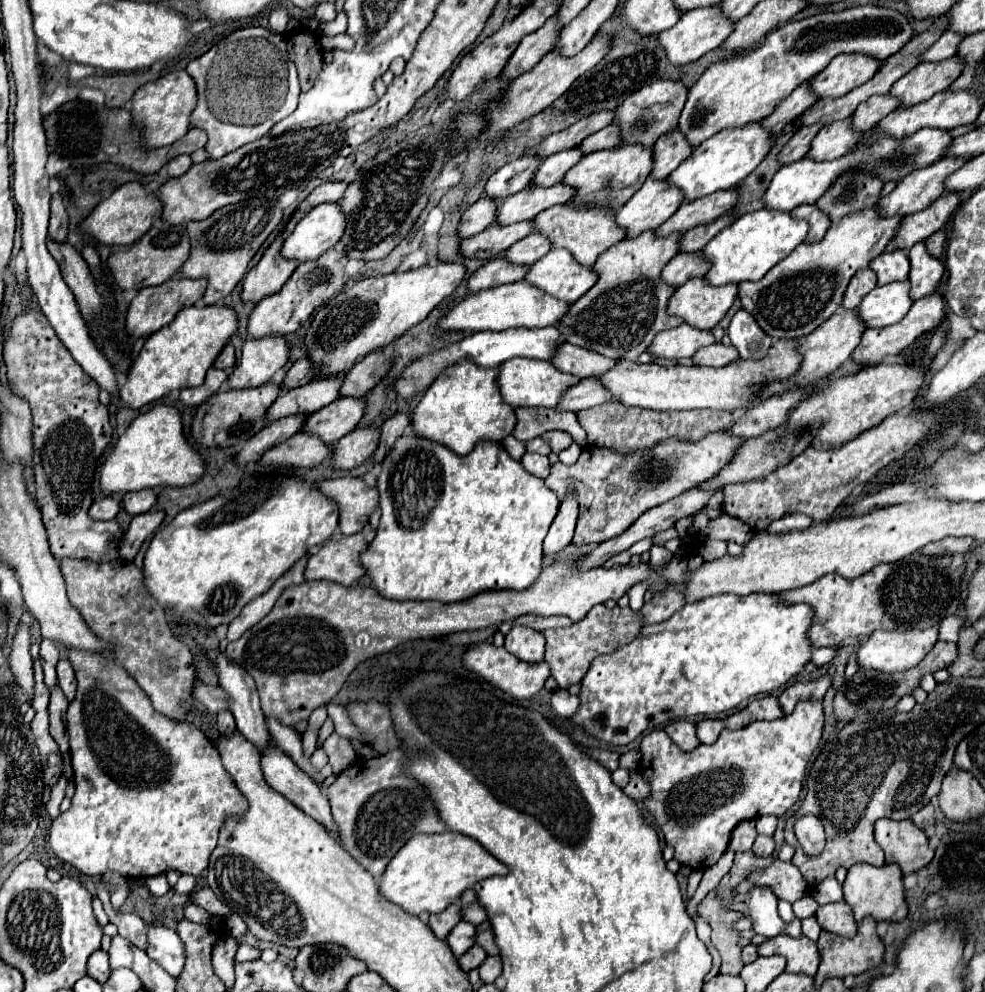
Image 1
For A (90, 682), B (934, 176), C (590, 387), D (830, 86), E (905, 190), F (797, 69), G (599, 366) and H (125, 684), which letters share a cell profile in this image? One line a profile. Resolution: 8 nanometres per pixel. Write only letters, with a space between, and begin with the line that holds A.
A H
B E
C
D
F
G

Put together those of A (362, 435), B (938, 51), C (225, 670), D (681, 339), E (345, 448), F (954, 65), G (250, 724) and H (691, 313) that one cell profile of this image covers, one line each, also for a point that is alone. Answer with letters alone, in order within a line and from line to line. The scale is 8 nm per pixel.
A E
B
C G
D
F
H

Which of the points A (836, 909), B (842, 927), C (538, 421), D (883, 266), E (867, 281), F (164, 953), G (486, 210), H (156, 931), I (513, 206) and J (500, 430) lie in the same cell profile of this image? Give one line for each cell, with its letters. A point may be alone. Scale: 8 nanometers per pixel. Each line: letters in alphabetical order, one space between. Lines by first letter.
A B
C
D
E
F H
G
I
J

